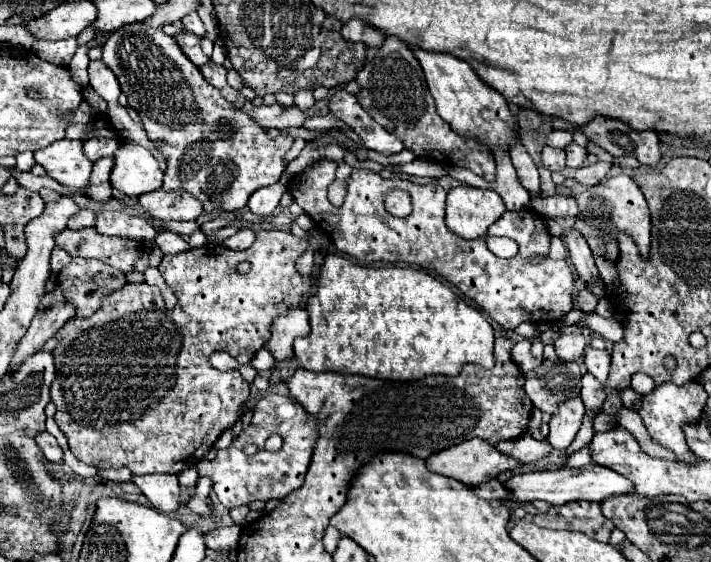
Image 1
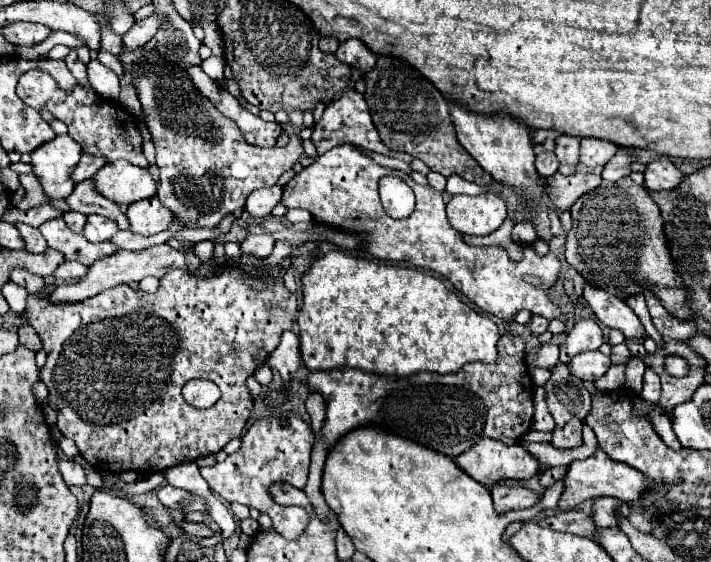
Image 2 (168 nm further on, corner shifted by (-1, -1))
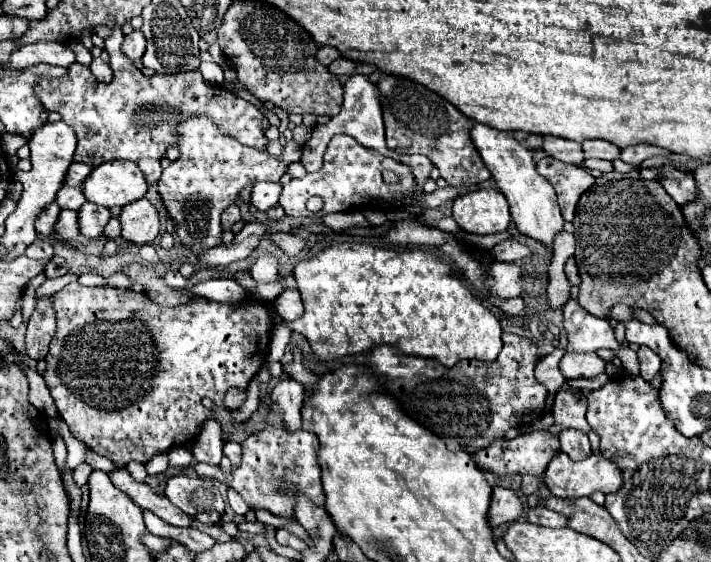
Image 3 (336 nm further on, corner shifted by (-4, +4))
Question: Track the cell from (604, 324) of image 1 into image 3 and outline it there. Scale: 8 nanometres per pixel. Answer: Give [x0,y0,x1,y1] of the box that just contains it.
[637,345,661,381]

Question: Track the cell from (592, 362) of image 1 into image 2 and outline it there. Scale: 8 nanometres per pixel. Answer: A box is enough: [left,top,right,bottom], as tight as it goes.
[568,350,610,382]

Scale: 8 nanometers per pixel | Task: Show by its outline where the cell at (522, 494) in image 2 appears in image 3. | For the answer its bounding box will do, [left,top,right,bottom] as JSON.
[489,487,525,527]

